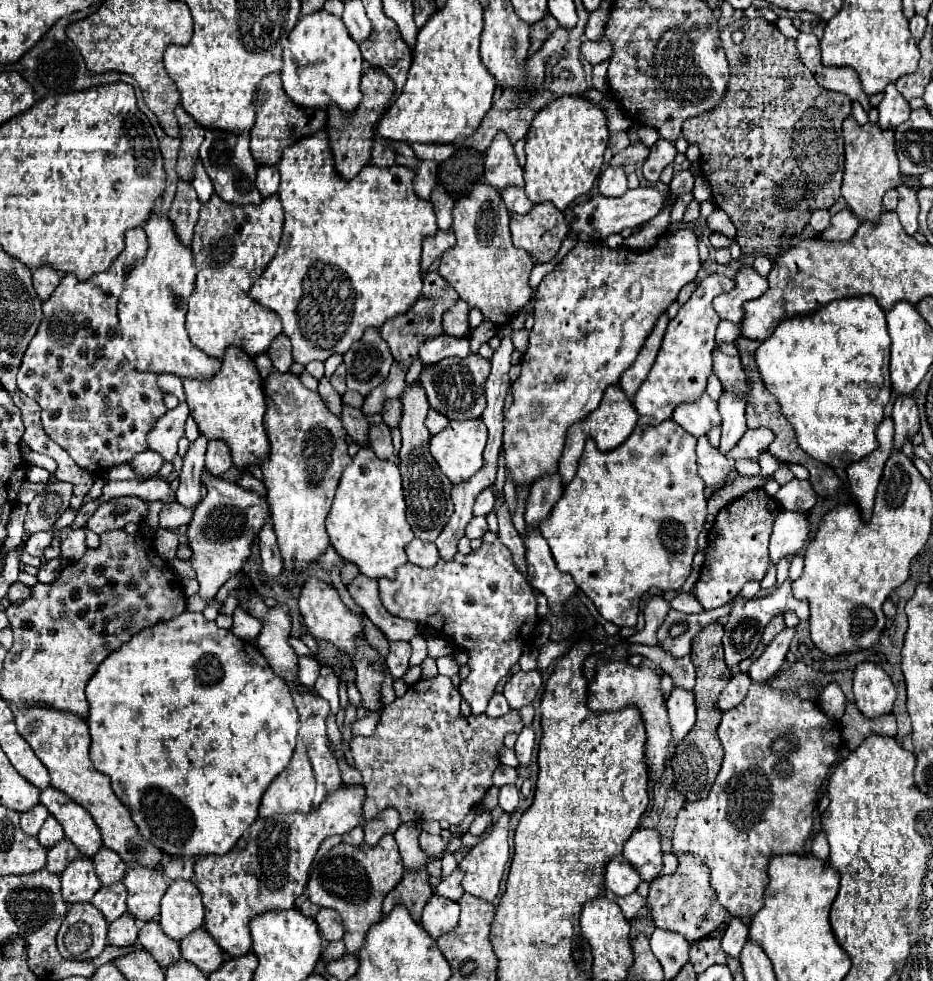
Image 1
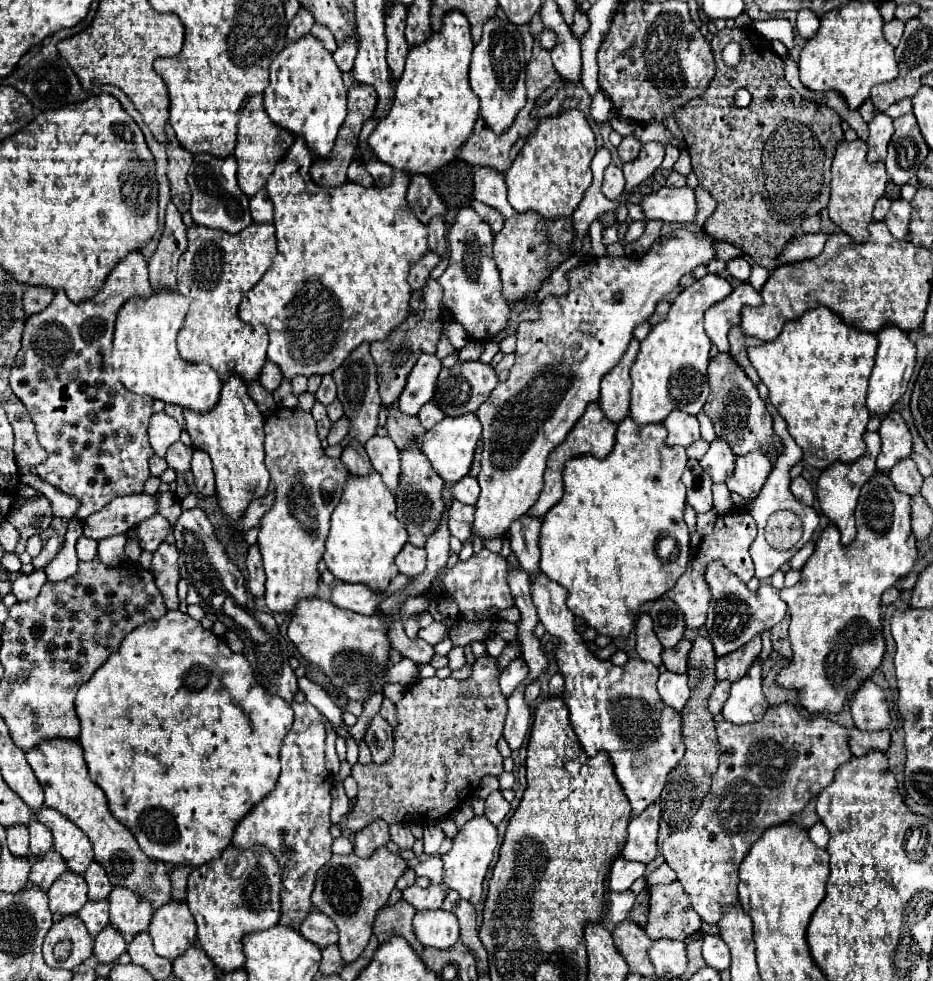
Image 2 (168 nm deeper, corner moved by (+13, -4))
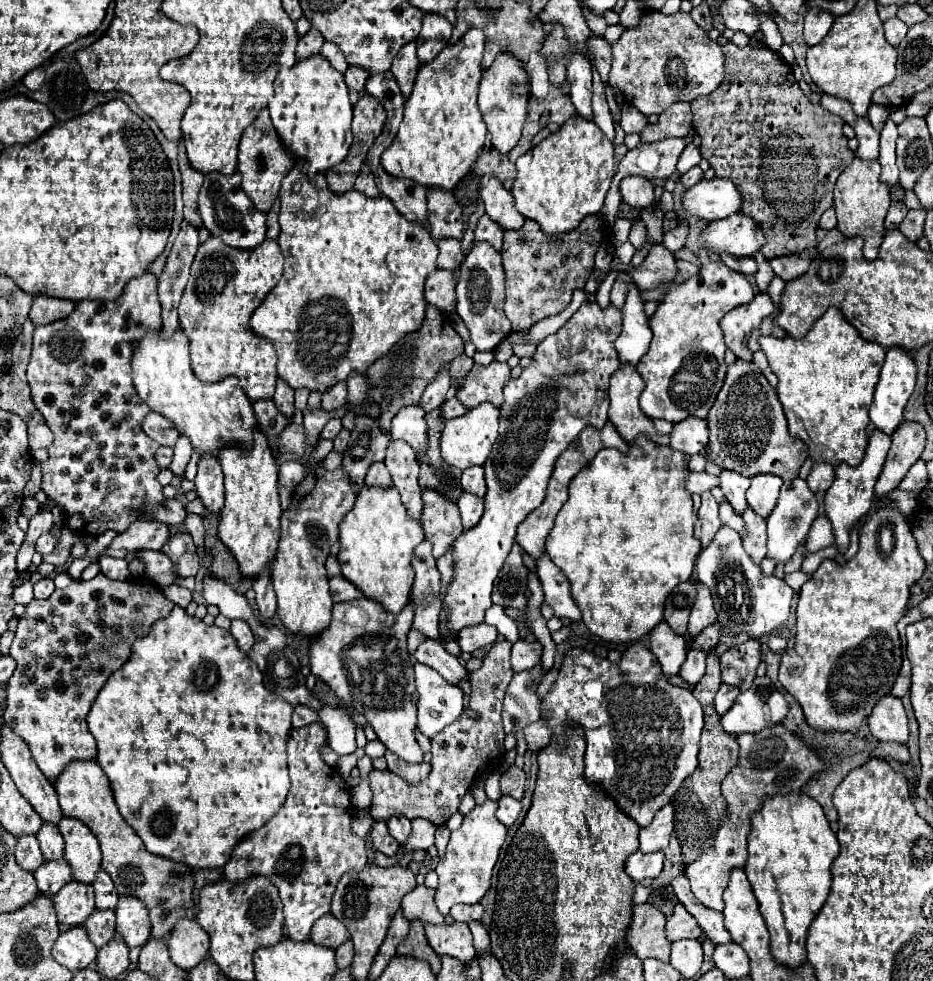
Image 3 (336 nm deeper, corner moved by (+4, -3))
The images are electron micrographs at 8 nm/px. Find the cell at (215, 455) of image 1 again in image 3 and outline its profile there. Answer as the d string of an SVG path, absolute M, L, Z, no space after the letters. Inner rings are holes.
M206 454L204 458L200 458L194 484L206 510L212 514L218 514L224 506L224 474L214 454Z

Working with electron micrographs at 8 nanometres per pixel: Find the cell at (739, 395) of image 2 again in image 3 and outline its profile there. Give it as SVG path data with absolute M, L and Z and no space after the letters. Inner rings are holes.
M736 360L728 366L724 386L706 420L710 426L708 448L712 450L716 464L748 478L756 474L776 474L784 480L792 480L798 476L798 470L808 456L808 446L800 438L790 436L788 420L774 388L752 362Z

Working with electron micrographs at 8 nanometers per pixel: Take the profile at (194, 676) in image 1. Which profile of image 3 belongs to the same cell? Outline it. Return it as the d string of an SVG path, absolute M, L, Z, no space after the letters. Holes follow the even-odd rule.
M174 606L174 610L170 612L168 618L158 620L150 628L148 636L134 642L132 654L126 660L126 664L122 668L118 668L114 674L110 674L110 678L98 692L90 712L86 716L86 722L98 744L96 762L100 764L100 768L106 772L106 776L110 780L118 810L124 816L124 820L144 840L146 850L156 856L164 856L168 860L182 862L190 868L220 868L230 860L234 844L242 836L246 836L246 834L254 832L256 828L260 828L262 824L266 824L280 810L282 802L286 800L286 794L290 788L288 766L286 766L286 740L288 740L288 734L292 728L292 712L294 712L294 706L290 702L286 702L284 698L280 698L264 688L262 672L236 646L236 640L232 638L232 634L228 630L222 630L218 626L206 626L200 618L186 614L186 610L180 606Z

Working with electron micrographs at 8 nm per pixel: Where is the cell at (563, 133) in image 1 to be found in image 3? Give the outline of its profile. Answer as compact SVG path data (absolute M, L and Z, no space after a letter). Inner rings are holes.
M572 116L558 132L550 134L546 140L530 148L516 162L518 176L512 184L512 194L516 198L516 208L524 214L524 218L540 222L540 228L546 234L562 234L574 230L580 220L588 214L598 214L604 206L606 192L614 178L614 146L604 134L598 130L594 120L586 120L582 116Z

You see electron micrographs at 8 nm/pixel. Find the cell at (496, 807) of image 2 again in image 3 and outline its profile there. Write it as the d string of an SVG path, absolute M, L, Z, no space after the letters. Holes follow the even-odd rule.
M502 796L498 800L498 810L496 810L496 818L506 824L506 826L512 826L518 816L520 816L520 810L522 810L522 804L510 796Z

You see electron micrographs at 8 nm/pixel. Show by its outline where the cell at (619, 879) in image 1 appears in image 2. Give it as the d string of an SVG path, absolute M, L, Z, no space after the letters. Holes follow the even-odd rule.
M621 857L615 859L611 865L611 873L609 873L609 889L617 893L627 891L635 879L645 877L645 869L647 865L643 863L633 863Z

